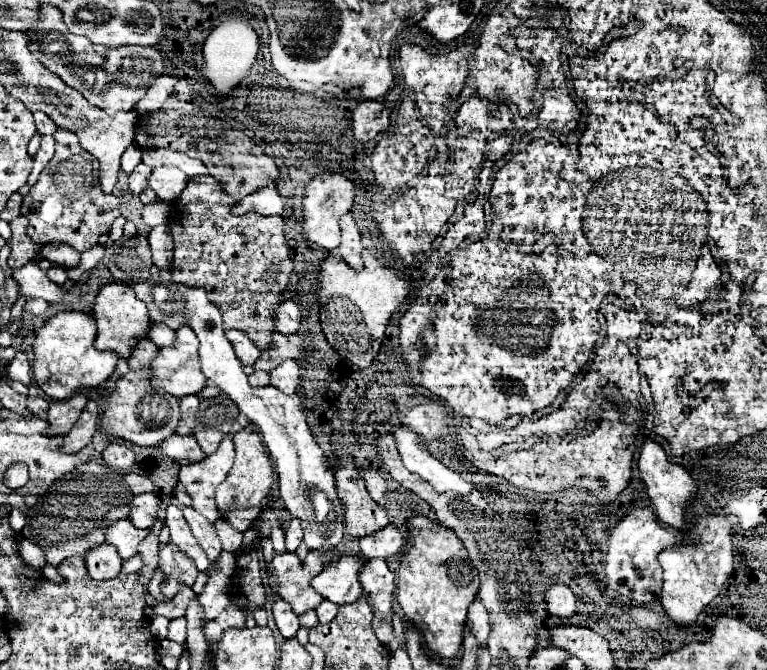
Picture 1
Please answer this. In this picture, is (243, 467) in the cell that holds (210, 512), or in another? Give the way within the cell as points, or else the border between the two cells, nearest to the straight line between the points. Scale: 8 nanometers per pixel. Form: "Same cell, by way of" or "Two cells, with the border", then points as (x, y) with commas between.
Two cells, with the border (222, 519), (216, 505), (216, 489), (219, 487), (219, 484), (225, 481), (233, 467), (235, 459), (233, 436), (240, 428)

